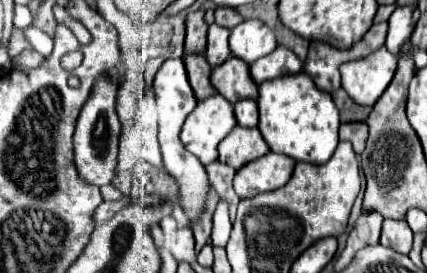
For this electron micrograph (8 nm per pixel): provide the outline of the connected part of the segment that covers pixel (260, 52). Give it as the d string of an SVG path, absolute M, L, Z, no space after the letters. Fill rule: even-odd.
M258 19L242 21L230 33L232 55L246 61L246 63L252 63L252 61L272 53L272 49L276 45L278 43L276 43L274 31Z

